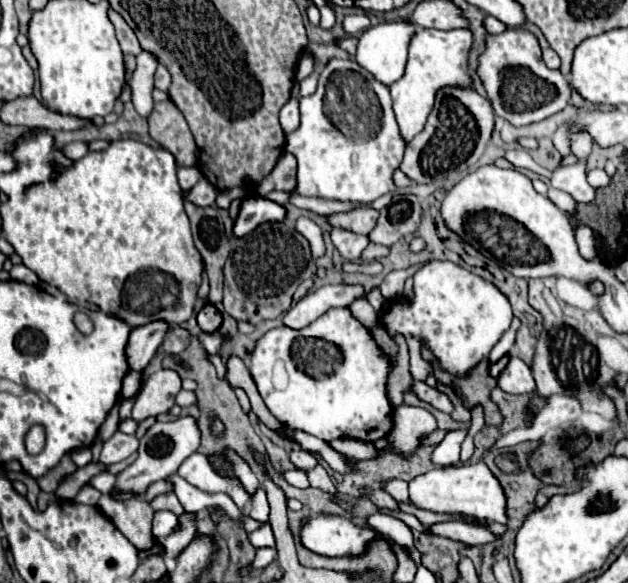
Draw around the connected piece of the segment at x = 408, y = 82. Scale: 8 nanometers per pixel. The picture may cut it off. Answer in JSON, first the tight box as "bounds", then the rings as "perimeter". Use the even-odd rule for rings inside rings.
{"bounds":[390,28,472,144],"perimeter":[[[418,28],[410,42],[408,52],[408,66],[406,74],[390,86],[392,102],[394,102],[394,114],[400,126],[400,134],[404,136],[404,142],[408,144],[426,124],[428,114],[434,106],[434,94],[442,86],[472,86],[470,76],[466,74],[466,60],[468,50],[472,44],[472,32],[462,30],[434,30],[434,28]]]}

